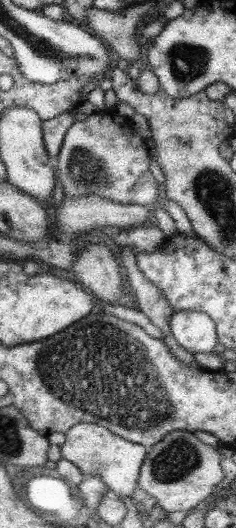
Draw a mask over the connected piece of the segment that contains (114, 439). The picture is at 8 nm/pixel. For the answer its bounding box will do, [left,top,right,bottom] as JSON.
[60,422,149,497]

